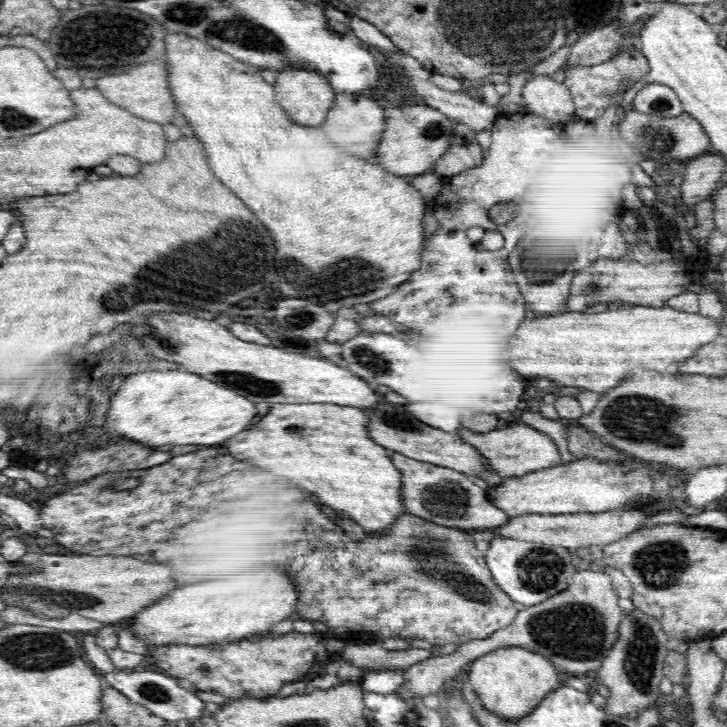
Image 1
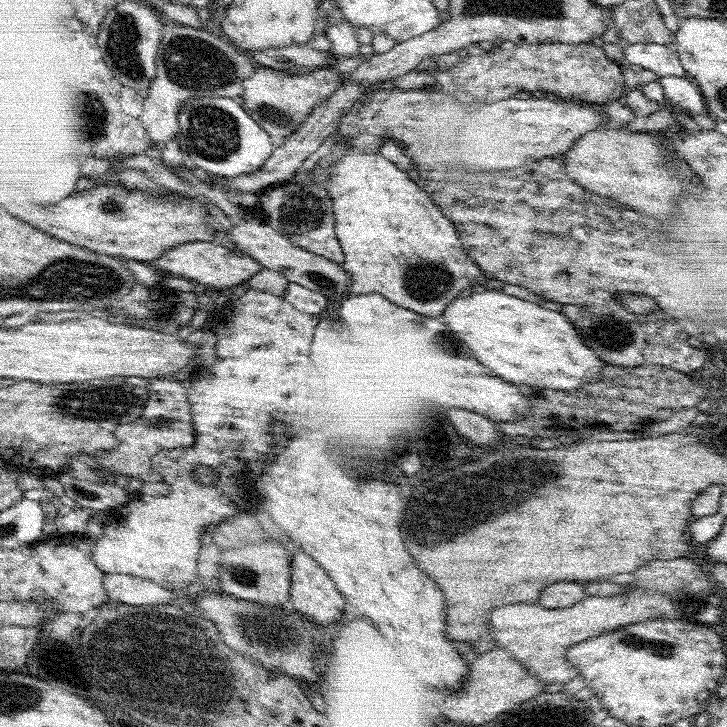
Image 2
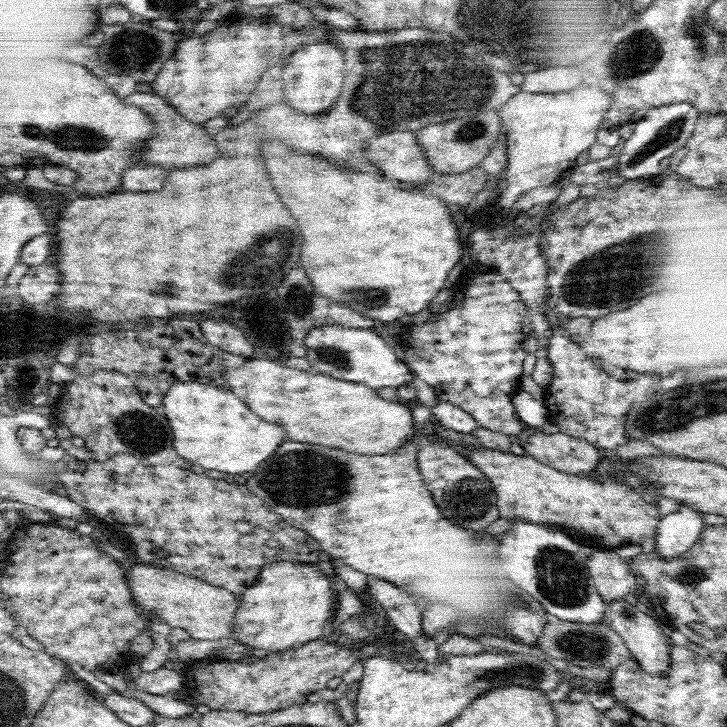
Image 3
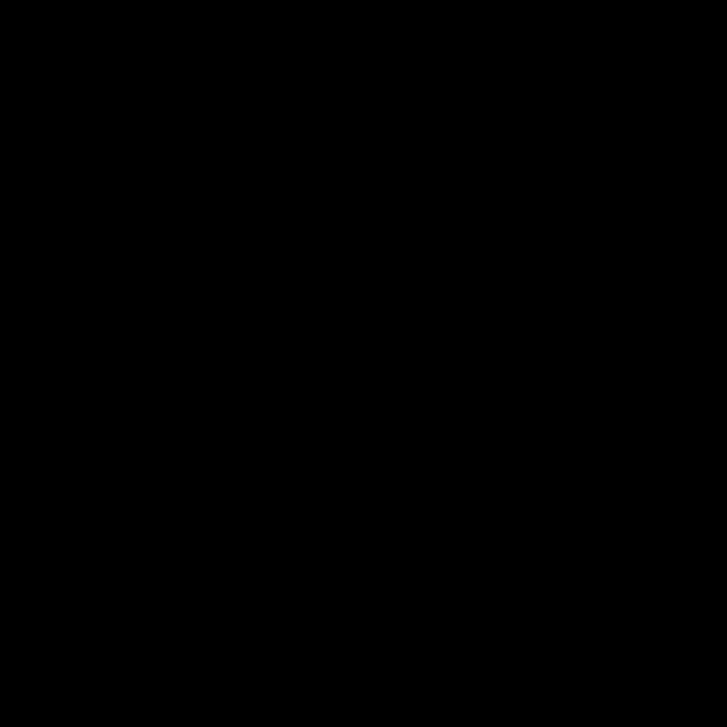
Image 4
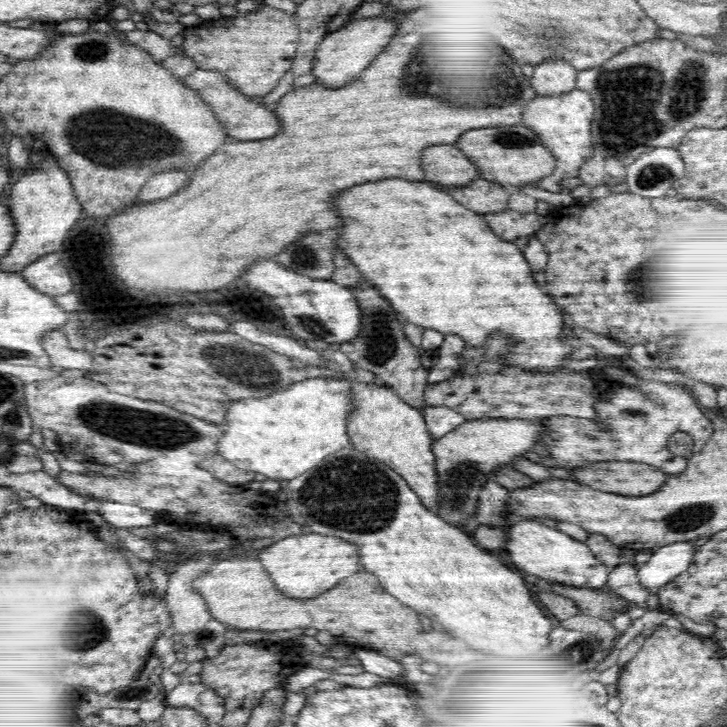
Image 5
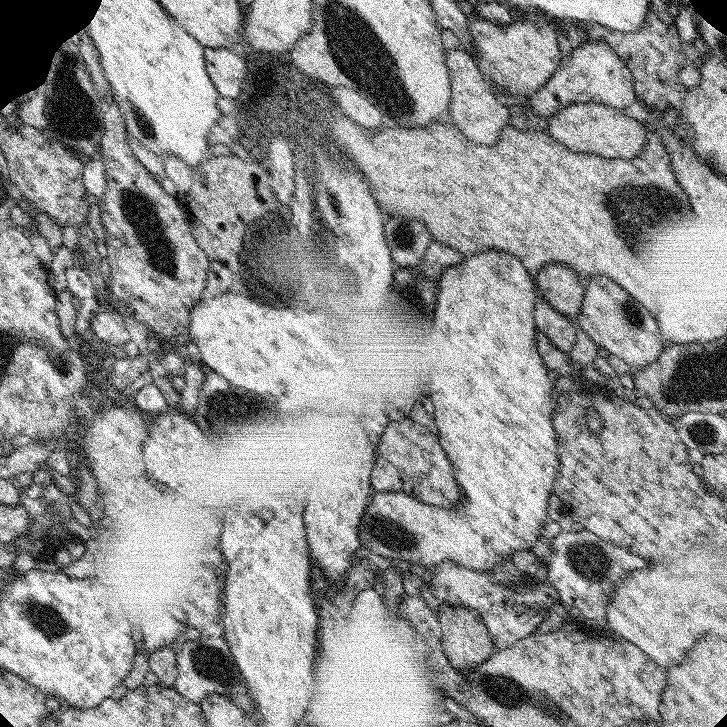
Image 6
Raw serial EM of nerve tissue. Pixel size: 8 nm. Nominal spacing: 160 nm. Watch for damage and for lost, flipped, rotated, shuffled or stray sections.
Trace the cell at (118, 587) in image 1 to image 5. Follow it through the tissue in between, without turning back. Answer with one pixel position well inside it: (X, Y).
(362, 615)

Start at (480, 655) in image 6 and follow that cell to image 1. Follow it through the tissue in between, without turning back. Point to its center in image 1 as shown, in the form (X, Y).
(512, 451)

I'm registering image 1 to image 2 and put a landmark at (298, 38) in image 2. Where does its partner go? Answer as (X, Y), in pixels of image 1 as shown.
(482, 677)

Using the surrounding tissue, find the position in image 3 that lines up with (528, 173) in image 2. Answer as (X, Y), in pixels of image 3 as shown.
(238, 585)

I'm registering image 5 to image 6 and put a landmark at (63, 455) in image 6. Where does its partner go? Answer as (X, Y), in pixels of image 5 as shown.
(211, 626)

